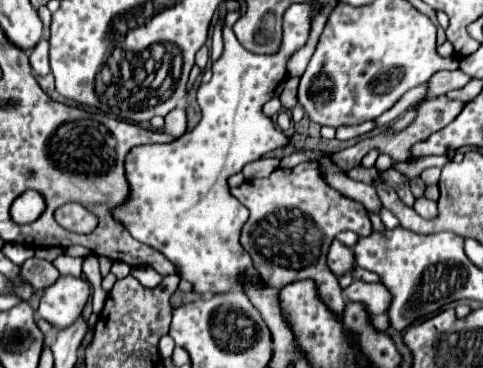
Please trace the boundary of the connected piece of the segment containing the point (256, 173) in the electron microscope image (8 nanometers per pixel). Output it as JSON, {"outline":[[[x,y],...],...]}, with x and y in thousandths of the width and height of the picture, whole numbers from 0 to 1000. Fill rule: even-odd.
{"outline":[[[542,427],[542,432],[526,438],[526,443],[513,443],[513,448],[501,459],[501,470],[505,470],[509,486],[555,481],[567,459],[576,459],[576,443],[580,443],[580,438],[567,432],[567,427]]]}

